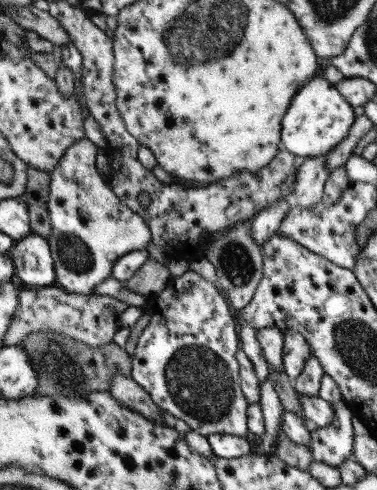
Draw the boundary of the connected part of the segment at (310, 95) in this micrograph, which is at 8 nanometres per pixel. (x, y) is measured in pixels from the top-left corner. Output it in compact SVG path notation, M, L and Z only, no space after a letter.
M315 75L297 89L297 93L291 97L285 115L281 118L281 147L298 160L326 154L347 136L353 120L355 115L352 107L335 89L334 84Z

